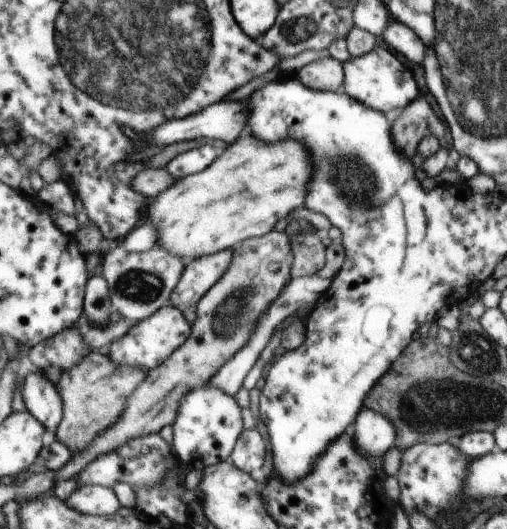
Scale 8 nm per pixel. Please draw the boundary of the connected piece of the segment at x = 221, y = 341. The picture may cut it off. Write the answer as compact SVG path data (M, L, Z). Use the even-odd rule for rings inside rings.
M272 230L257 238L248 238L232 248L233 260L219 281L197 301L196 318L191 325L191 334L170 357L157 368L148 372L148 377L129 397L128 408L111 429L97 437L83 452L72 458L57 472L56 484L79 476L89 463L103 453L111 452L129 439L149 433L158 433L163 426L172 424L180 398L188 390L196 389L209 381L221 365L231 360L243 348L255 329L256 322L268 310L280 290L291 278L292 253L290 240L283 231ZM277 264L277 266L271 266Z

